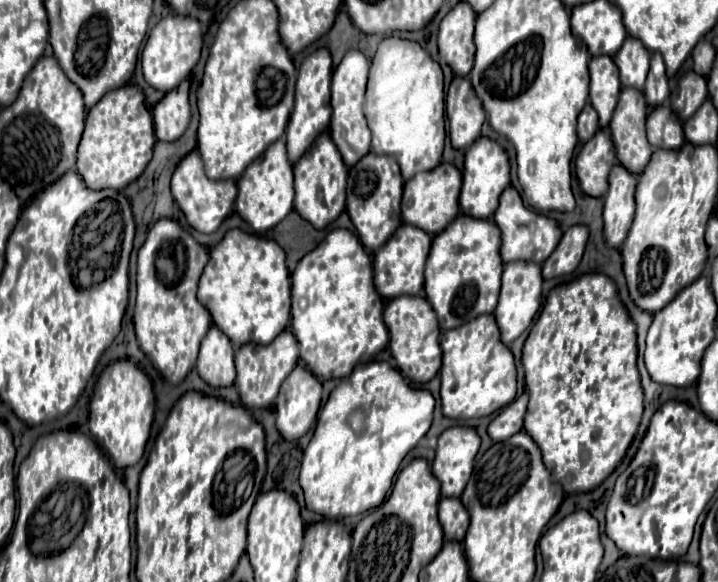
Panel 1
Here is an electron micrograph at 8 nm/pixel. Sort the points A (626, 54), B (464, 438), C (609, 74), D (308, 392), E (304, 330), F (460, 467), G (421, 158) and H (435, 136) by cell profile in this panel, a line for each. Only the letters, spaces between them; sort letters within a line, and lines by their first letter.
A
B F
C
D
E
G H

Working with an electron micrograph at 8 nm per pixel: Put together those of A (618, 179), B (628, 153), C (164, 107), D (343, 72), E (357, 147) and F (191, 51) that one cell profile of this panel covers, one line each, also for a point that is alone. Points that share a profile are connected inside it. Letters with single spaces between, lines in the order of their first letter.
A
B
C
D E
F

